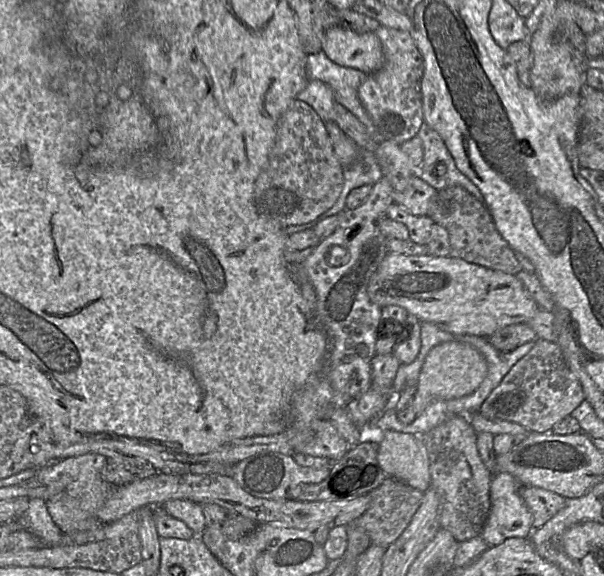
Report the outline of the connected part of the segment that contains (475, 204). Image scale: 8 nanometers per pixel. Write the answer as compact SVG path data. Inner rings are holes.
M451 186L436 192L428 216L444 227L449 235L449 256L492 270L516 275L522 270L515 251L503 239L482 199L478 199L461 186Z

